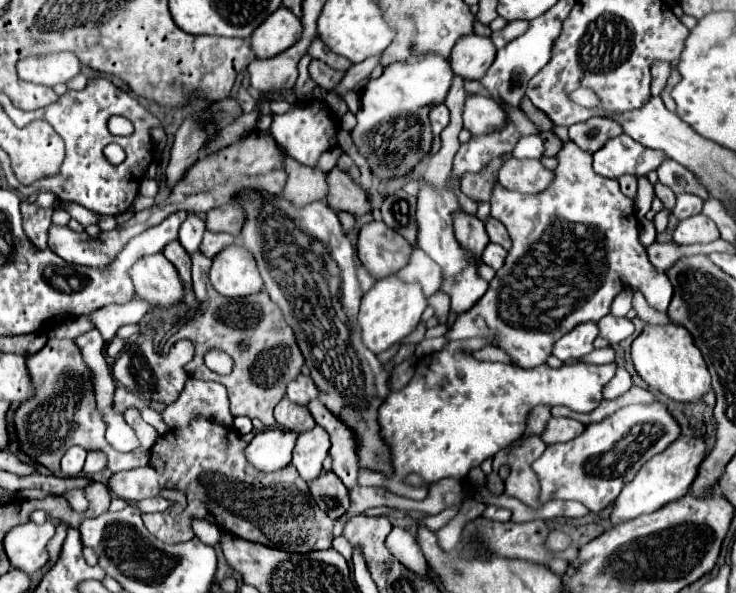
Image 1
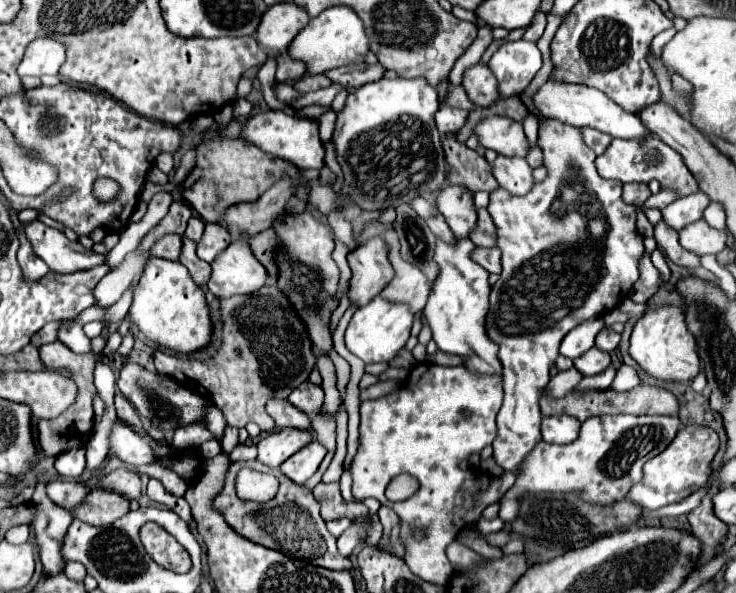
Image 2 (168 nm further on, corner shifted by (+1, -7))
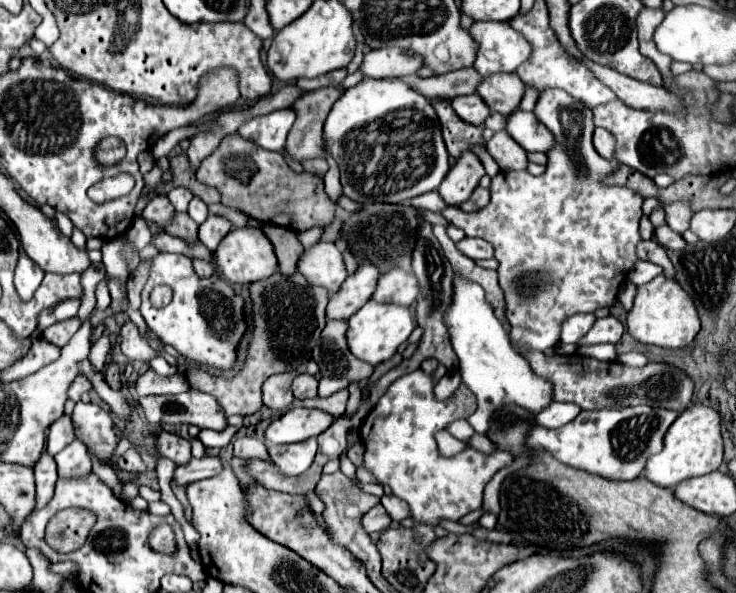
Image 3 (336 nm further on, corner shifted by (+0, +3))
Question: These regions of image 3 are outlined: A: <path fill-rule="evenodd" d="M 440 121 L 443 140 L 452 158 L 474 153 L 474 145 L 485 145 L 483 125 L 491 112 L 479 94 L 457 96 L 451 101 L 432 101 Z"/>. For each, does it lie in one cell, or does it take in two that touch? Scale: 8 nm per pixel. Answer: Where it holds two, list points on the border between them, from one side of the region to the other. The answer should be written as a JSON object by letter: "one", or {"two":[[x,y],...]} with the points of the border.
{"A":{"two":[[450,101],[449,105],[451,108],[464,121],[482,127]]}}

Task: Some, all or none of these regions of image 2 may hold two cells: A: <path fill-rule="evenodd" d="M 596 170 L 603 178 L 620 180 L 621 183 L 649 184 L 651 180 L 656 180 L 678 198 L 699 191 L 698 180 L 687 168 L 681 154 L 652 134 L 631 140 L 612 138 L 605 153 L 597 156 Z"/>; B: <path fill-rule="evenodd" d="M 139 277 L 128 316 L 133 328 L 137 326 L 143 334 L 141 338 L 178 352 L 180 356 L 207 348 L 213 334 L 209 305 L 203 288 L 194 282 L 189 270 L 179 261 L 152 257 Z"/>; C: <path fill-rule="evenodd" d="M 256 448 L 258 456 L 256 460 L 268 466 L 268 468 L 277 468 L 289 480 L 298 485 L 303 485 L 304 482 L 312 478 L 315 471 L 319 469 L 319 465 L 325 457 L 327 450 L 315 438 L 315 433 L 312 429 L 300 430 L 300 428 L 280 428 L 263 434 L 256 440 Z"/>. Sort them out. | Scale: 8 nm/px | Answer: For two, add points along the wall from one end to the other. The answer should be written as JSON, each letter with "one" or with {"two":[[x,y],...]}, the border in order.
{"A":"one","B":"one","C":{"two":[[314,437],[285,459],[278,468]]}}

